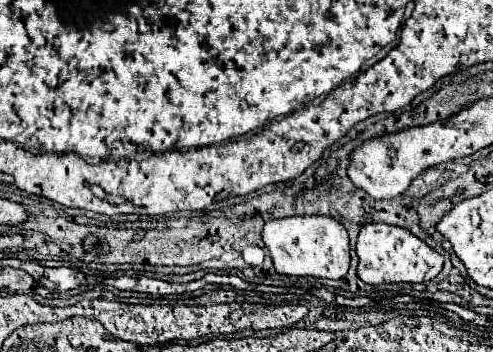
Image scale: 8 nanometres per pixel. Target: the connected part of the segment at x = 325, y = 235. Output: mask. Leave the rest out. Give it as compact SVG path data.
M283 217L263 225L261 239L281 275L313 275L325 279L343 279L349 269L349 237L345 227L331 217Z

